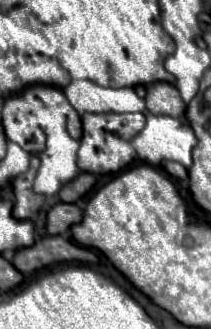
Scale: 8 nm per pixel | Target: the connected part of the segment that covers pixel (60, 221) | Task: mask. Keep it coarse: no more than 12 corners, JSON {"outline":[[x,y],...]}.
{"outline":[[58,201],[46,215],[50,235],[80,223],[78,205]]}

